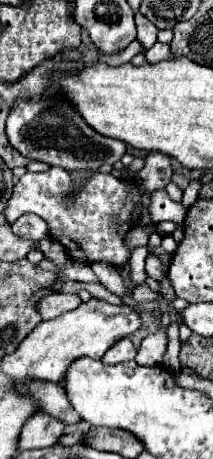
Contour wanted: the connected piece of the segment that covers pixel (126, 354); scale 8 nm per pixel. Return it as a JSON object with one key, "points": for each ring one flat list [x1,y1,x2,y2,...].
{"points":[[121,339,119,343,115,343,105,355,103,355,103,363,119,363,119,361,131,361,135,357,135,347,131,343,131,339]]}

